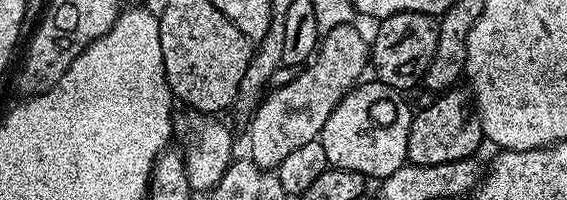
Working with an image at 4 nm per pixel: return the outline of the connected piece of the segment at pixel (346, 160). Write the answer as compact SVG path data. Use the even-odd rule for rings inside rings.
M375 79L361 80L346 93L338 107L330 111L330 119L326 119L326 127L322 127L318 138L326 151L329 166L333 169L358 171L366 179L383 179L394 175L394 171L398 171L398 167L402 167L408 161L408 140L414 116L414 109L408 106L404 97L407 96L401 90Z

